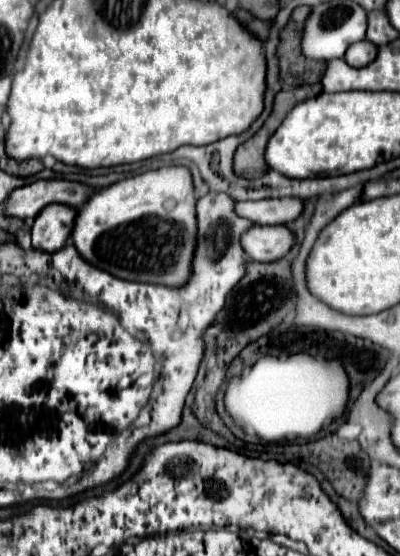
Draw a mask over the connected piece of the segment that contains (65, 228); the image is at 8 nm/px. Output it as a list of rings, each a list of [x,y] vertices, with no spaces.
[[[67,205],[45,207],[31,227],[33,249],[47,253],[59,251],[71,235],[75,213],[77,211],[73,211],[73,207]]]

